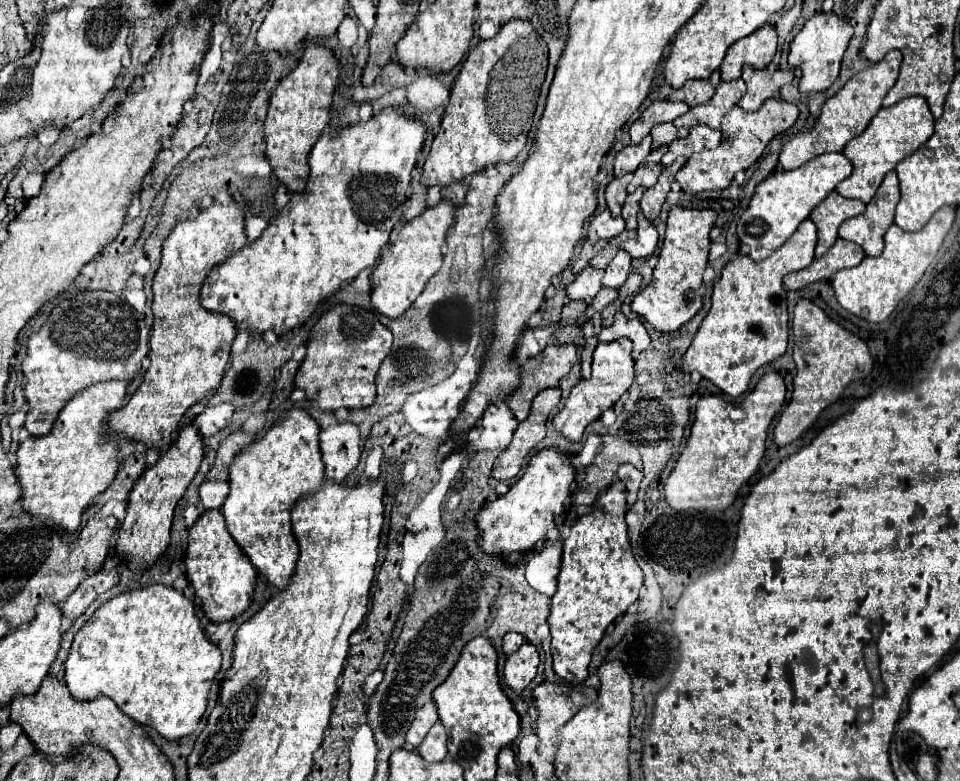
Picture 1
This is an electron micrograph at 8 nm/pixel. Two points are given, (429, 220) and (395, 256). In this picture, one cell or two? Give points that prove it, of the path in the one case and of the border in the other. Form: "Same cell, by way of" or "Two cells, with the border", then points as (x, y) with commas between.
Same cell, by way of (439, 235), (436, 243), (400, 247)

